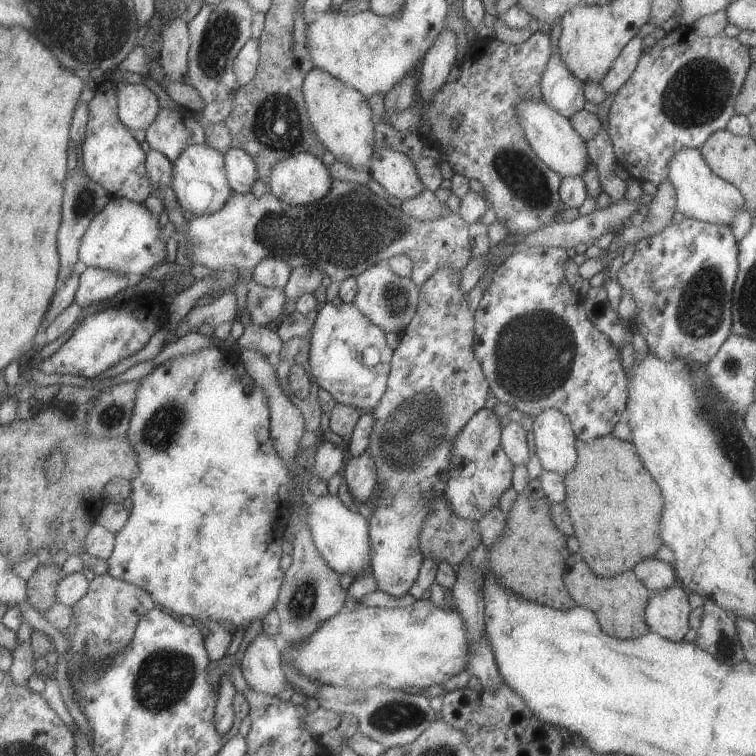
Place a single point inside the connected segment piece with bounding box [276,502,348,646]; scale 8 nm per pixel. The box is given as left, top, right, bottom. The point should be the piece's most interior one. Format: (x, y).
(312, 594)

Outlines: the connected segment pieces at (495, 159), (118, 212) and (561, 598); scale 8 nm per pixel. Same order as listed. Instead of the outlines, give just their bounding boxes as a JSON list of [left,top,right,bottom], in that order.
[[420,30,562,238],[80,198,167,279],[487,477,575,610]]

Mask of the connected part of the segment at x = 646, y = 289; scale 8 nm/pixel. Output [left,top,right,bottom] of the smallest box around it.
[616,217,738,366]

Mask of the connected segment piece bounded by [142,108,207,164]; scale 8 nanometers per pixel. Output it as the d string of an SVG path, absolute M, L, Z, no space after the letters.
M161 108L157 120L142 137L148 141L151 150L165 154L173 164L181 158L187 146L207 145L206 129L182 108Z

